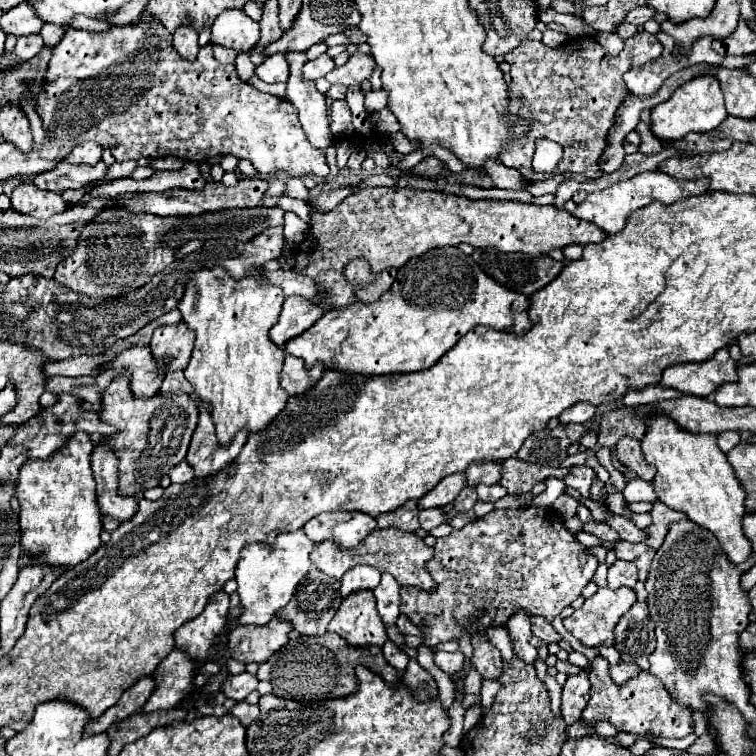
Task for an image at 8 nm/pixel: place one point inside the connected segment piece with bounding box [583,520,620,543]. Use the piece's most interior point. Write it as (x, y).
(602, 531)

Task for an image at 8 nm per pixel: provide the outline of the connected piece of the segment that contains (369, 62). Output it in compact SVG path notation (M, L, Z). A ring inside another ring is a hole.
M352 54L348 62L340 68L334 68L326 74L330 84L344 84L344 86L360 86L364 80L370 80L374 70L374 58L370 54Z

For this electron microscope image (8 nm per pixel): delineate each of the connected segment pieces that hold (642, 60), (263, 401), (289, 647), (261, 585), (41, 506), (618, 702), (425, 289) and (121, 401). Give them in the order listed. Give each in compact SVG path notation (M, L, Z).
M638 32L628 38L618 56L608 56L592 36L584 36L558 48L548 48L546 44L534 40L524 40L518 44L518 48L504 54L512 74L510 112L532 120L532 130L528 136L508 142L502 149L500 162L516 168L528 182L546 180L552 174L536 174L531 163L536 138L548 138L564 146L564 158L556 168L556 174L574 172L588 178L598 178L602 174L598 160L606 148L608 130L616 122L618 106L628 96L622 76L630 68L654 62L660 54L662 44L648 32Z
M224 268L202 270L190 278L186 284L186 294L178 304L184 324L196 334L192 358L184 374L194 386L196 398L210 404L210 416L216 426L216 438L220 446L228 446L240 430L248 430L248 434L266 430L288 402L288 394L280 388L284 352L268 338L268 330L278 322L284 296L282 288L260 284L262 280L258 274L260 270L252 270L242 280L234 280Z
M326 632L324 636L300 636L298 642L288 642L284 648L280 648L268 662L260 664L258 668L258 680L264 680L272 684L272 694L286 698L286 700L302 700L304 696L312 698L346 698L358 690L358 678L356 678L356 666L364 664L372 668L390 688L396 688L400 684L400 674L396 668L392 668L384 656L382 650L370 646L370 648L352 648L346 644L346 640L338 634Z
M302 530L278 534L272 544L254 542L242 548L240 562L236 566L236 582L240 594L242 614L238 616L238 624L242 626L264 626L268 624L280 608L290 600L298 582L310 572L310 552L314 544L306 538Z
M74 432L66 444L46 460L28 460L20 468L16 498L20 502L20 544L38 564L74 568L88 560L102 544L102 514L96 504L96 482L90 456L94 444L86 432Z
M596 658L588 666L588 678L590 678L590 702L582 712L582 718L592 720L608 720L616 726L620 732L630 732L638 738L684 738L694 730L690 710L676 704L662 682L654 678L650 672L640 672L638 676L630 678L626 684L618 686L612 682L608 674L608 662L604 658Z
M448 246L448 248L434 248L414 260L410 260L406 266L400 268L392 288L382 294L376 302L372 304L364 304L364 302L354 302L350 304L350 308L338 308L338 310L328 310L324 312L324 316L314 324L314 328L308 328L306 332L302 332L302 336L296 336L294 340L286 342L282 348L284 352L292 354L292 356L298 356L304 360L304 366L306 370L310 370L314 364L322 364L326 370L334 370L334 372L344 372L344 374L366 374L366 376L384 376L384 374L408 374L408 372L420 372L420 370L426 370L426 368L432 368L432 364L436 364L466 332L470 332L474 326L490 326L494 330L508 330L508 332L524 332L530 328L530 318L528 318L528 298L522 296L522 294L516 294L512 290L506 290L504 286L498 286L490 276L486 276L478 264L474 260L470 260L470 256L466 256L464 252L460 252L458 248L454 246Z
M120 374L102 392L102 420L116 426L118 432L112 436L102 436L100 442L106 442L106 446L118 456L118 494L136 496L138 492L142 494L144 490L158 486L170 468L184 460L188 442L198 422L198 412L196 404L186 394L164 394L148 400L136 400L130 394L128 382L130 374Z

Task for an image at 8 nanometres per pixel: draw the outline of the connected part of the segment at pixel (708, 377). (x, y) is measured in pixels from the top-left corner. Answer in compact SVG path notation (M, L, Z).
M722 348L706 362L698 364L688 362L666 368L660 386L680 390L682 394L694 394L706 398L722 382L736 382L736 380L738 380L736 362L730 358L728 348Z

